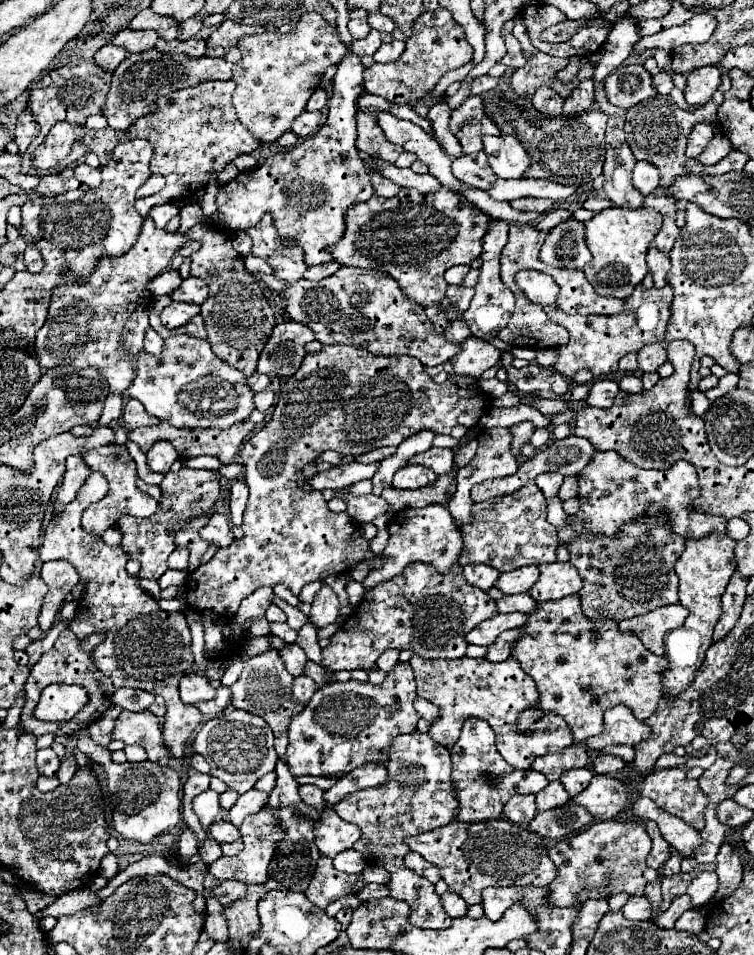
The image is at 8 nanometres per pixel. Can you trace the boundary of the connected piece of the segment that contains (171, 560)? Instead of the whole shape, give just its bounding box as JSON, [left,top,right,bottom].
[168,549,188,571]

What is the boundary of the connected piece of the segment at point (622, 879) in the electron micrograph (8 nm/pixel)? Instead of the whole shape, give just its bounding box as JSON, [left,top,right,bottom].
[546,821,652,907]

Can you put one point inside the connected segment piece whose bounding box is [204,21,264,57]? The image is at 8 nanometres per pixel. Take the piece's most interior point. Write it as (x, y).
(226, 36)

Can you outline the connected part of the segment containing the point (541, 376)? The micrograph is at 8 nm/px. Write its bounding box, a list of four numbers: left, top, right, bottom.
[508,363,570,395]

